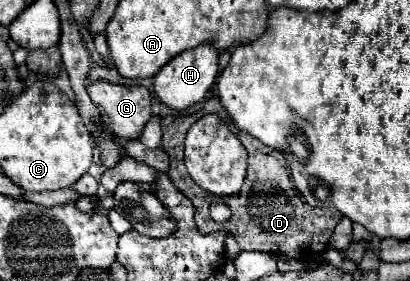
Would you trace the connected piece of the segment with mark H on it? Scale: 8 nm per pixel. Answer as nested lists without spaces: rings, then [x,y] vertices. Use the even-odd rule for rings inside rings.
[[[200,44],[192,50],[186,50],[174,56],[156,76],[154,76],[154,92],[156,96],[174,110],[184,110],[196,102],[200,102],[208,90],[212,88],[218,76],[218,52],[214,44]]]

